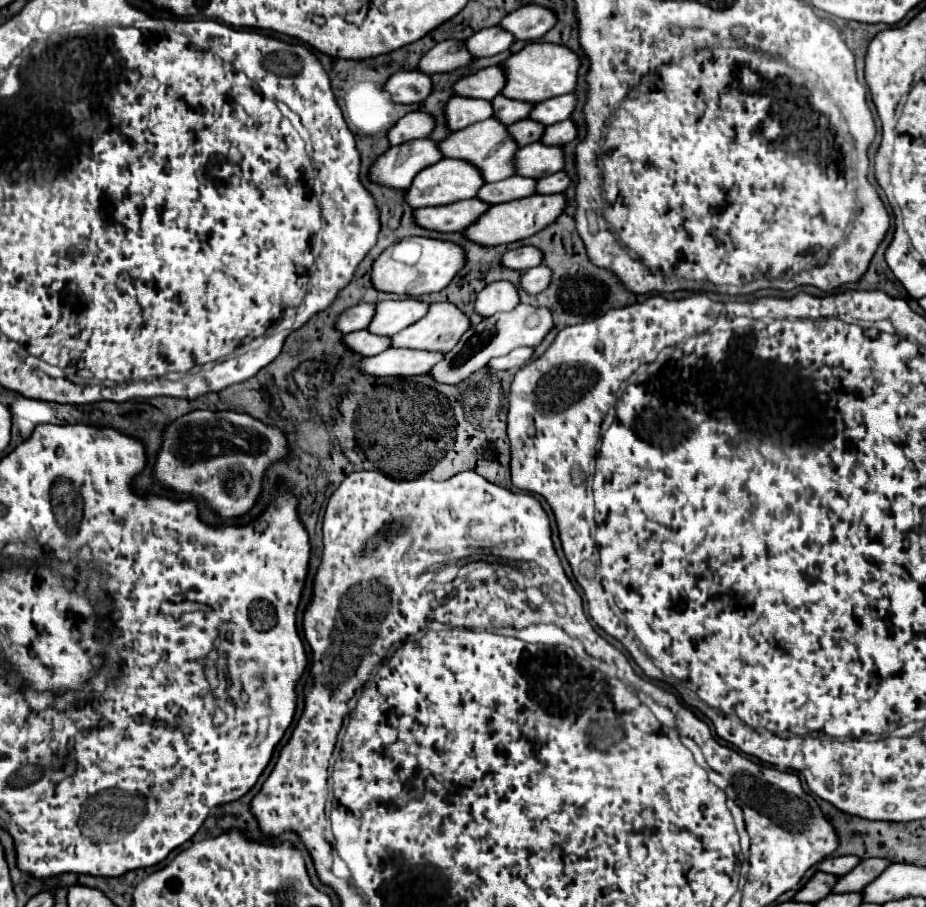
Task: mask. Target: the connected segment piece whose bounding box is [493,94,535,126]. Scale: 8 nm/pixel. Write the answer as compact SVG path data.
M503 94L493 98L493 108L495 108L495 118L499 118L503 124L513 124L519 120L527 118L527 112L535 108L535 104L527 104L521 100L507 100Z

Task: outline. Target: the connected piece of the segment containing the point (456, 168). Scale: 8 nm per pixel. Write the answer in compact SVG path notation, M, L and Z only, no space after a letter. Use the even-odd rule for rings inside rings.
M443 158L439 160L435 166L423 168L413 184L411 190L407 194L407 202L413 208L425 208L425 206L447 206L459 200L467 200L467 198L475 198L479 188L485 184L483 176L479 176L475 164L465 164L465 160L451 160L451 158Z

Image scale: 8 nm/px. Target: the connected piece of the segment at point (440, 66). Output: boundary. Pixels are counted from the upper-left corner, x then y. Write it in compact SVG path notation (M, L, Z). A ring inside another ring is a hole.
M443 40L435 44L419 62L419 70L425 74L453 72L457 68L469 66L475 58L467 52L465 42L461 40Z

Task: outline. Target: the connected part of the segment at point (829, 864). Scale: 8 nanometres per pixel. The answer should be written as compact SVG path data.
M837 856L837 858L827 858L819 864L821 872L831 872L835 876L845 876L859 864L859 856Z

